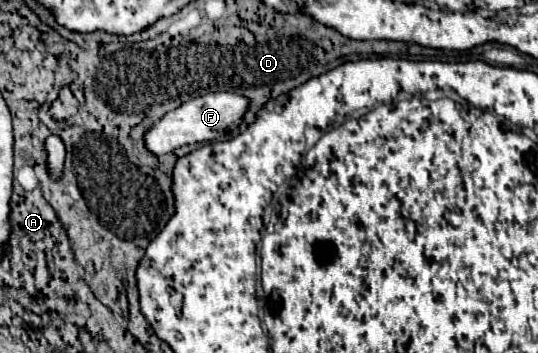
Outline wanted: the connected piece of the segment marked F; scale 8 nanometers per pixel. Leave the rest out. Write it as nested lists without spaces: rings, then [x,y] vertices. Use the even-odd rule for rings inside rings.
[[[214,92],[214,94],[194,98],[186,104],[182,104],[180,108],[168,112],[166,116],[162,116],[158,120],[158,124],[154,124],[154,128],[150,128],[150,132],[146,132],[146,136],[144,136],[146,150],[160,156],[160,154],[168,154],[186,144],[202,144],[202,142],[222,138],[238,128],[238,124],[242,122],[242,118],[246,114],[246,108],[248,108],[248,100],[244,96],[238,96],[232,92]]]

